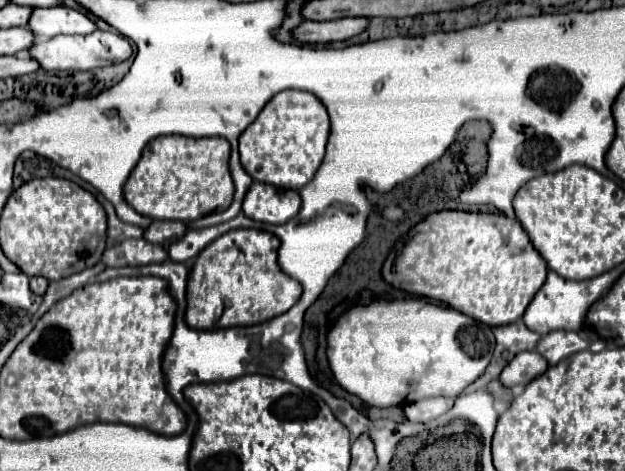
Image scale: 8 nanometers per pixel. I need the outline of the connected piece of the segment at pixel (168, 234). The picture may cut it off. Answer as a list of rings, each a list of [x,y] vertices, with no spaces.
[[[153,221],[145,229],[145,235],[143,237],[147,241],[153,241],[157,245],[167,247],[175,239],[181,239],[185,233],[187,233],[187,225],[183,221]]]

